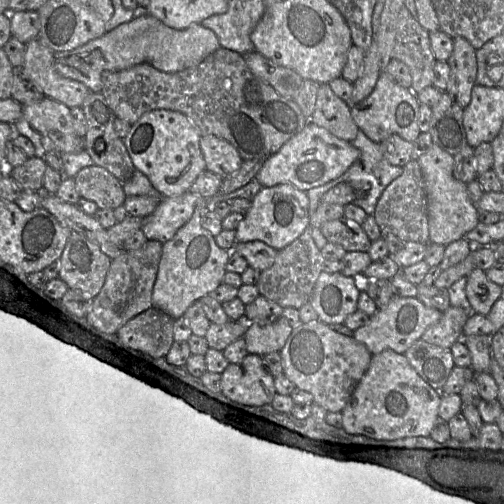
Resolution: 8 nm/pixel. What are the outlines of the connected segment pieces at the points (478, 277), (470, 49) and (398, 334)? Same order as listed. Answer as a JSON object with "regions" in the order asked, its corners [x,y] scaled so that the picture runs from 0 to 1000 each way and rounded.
{"regions":[[[[940,532],[927,548],[927,593],[940,621],[970,623],[980,601],[994,591],[996,567],[976,560],[964,538]]],[[[917,73],[899,79],[899,105],[887,121],[893,131],[887,183],[923,214],[931,208],[937,177],[946,167],[946,97]]],[[[782,587],[774,599],[736,627],[730,641],[704,657],[698,669],[726,687],[738,704],[746,704],[766,692],[802,702],[827,675],[835,673],[841,659],[865,643],[879,619],[845,609],[827,589]]]]}

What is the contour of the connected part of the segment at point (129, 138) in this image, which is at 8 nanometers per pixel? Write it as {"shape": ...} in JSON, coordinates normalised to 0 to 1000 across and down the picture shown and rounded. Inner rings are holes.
{"shape":[[[308,216],[282,228],[244,274],[270,337],[278,337],[321,391],[371,383],[393,347],[409,337],[397,296],[399,268],[359,222]]]}

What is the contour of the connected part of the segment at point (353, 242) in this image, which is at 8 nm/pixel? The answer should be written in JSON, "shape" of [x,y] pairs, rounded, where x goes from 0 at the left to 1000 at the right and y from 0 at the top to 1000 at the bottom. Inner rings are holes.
{"shape":[[[685,431],[651,438],[633,456],[651,482],[671,484],[687,500],[730,502],[736,488],[736,476],[718,454],[718,448]]]}

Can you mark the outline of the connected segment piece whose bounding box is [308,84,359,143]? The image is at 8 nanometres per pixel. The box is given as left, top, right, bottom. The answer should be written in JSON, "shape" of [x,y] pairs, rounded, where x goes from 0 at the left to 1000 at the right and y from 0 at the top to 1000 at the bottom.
{"shape":[[[651,167],[633,169],[625,216],[611,242],[645,254],[669,274],[696,284],[712,258],[698,236],[690,204],[669,192]]]}

